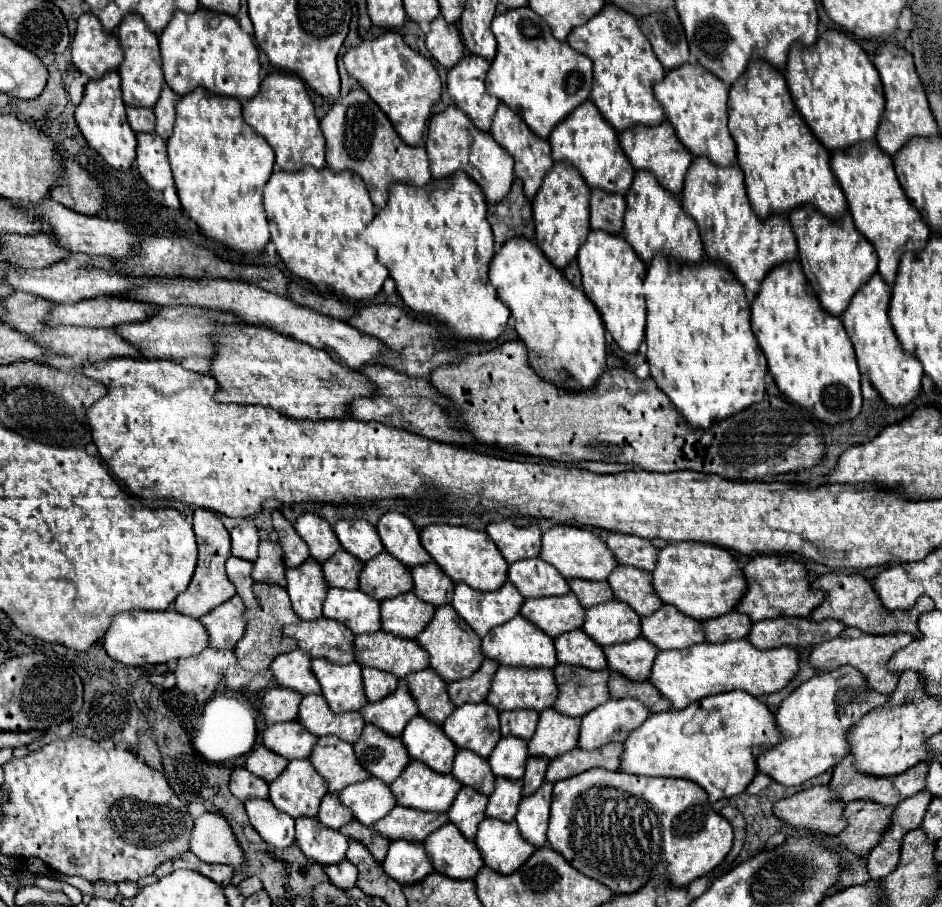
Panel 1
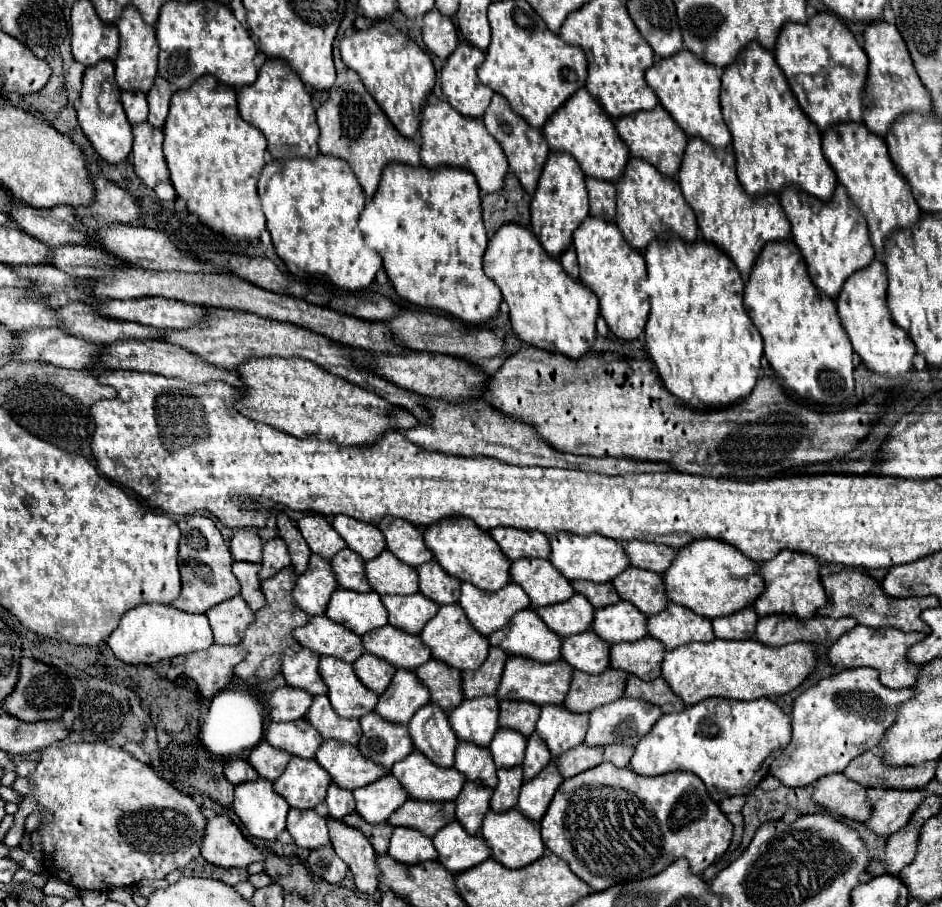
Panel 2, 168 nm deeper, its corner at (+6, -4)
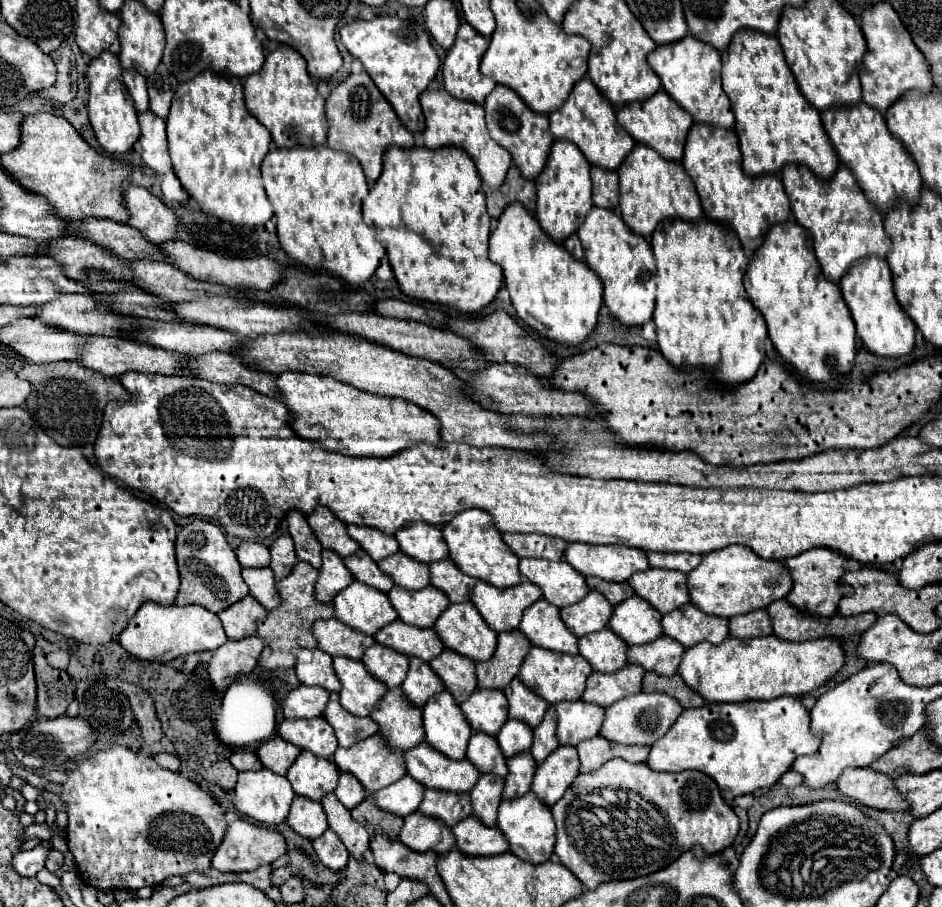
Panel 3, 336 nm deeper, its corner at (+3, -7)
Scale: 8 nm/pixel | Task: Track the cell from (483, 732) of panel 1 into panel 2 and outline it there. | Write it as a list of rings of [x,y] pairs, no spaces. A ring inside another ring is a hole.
[[[495,696],[463,700],[451,714],[449,722],[459,740],[477,746],[489,746],[499,730],[499,700]]]

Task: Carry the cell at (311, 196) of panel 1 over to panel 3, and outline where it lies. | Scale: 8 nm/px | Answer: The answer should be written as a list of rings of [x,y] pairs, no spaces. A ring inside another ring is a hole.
[[[320,145],[320,147],[294,147],[294,149],[274,149],[266,155],[266,159],[262,161],[262,179],[264,179],[264,189],[266,189],[266,195],[272,203],[272,209],[274,209],[274,215],[276,215],[276,227],[278,227],[278,239],[280,239],[280,245],[282,249],[298,263],[302,263],[304,267],[308,269],[324,269],[328,273],[334,273],[338,277],[342,277],[344,281],[348,281],[350,285],[362,285],[366,283],[374,271],[378,269],[382,257],[386,255],[386,247],[382,247],[382,243],[376,239],[376,231],[370,229],[366,223],[364,223],[364,215],[362,215],[362,203],[364,203],[364,197],[368,193],[368,183],[366,183],[366,177],[362,173],[362,167],[358,163],[356,157],[352,157],[350,153],[344,153],[344,151],[334,151],[326,145]]]

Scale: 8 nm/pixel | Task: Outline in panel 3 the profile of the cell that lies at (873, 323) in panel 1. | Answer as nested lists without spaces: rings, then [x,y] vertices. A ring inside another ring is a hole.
[[[862,259],[860,263],[854,263],[854,267],[848,269],[848,273],[840,281],[842,297],[852,313],[852,319],[856,323],[856,333],[862,339],[862,345],[876,357],[888,357],[898,359],[904,355],[910,355],[914,349],[914,337],[916,327],[910,317],[902,311],[902,307],[896,301],[896,295],[892,291],[892,273],[886,263],[886,259]]]

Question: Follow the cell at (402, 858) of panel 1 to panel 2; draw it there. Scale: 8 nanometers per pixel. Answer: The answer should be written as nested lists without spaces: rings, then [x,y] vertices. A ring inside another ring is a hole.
[[[397,826],[391,836],[389,856],[403,864],[419,864],[437,856],[433,840],[415,828]]]

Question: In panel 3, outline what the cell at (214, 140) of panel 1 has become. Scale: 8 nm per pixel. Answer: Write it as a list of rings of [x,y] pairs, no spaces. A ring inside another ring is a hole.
[[[204,71],[196,75],[192,81],[180,83],[172,99],[170,115],[166,119],[166,131],[168,131],[168,151],[172,157],[174,173],[180,179],[186,193],[190,195],[190,199],[194,199],[204,213],[214,215],[238,227],[248,225],[252,229],[260,229],[266,225],[266,221],[272,217],[272,207],[262,187],[260,165],[266,153],[270,151],[272,139],[268,129],[262,123],[258,123],[244,107],[240,79]]]

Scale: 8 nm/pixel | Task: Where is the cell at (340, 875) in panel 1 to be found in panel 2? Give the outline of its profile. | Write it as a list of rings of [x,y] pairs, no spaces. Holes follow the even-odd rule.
[[[323,846],[323,848],[317,848],[313,852],[309,852],[309,858],[307,858],[307,864],[309,868],[323,880],[331,882],[331,884],[337,884],[345,878],[347,874],[347,864],[335,854],[333,846]]]

